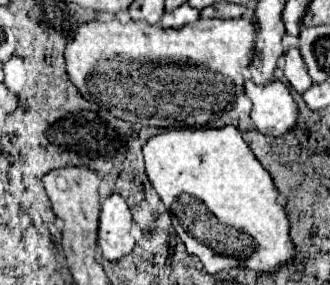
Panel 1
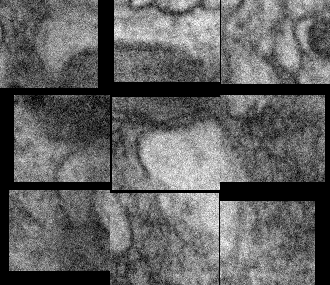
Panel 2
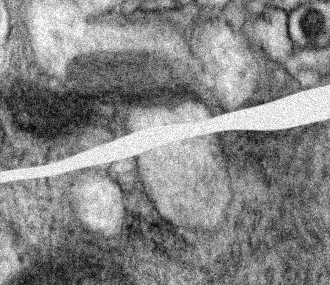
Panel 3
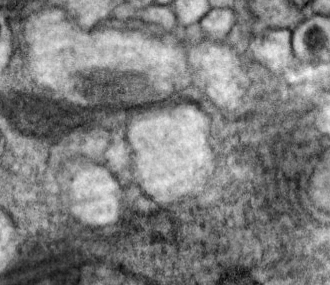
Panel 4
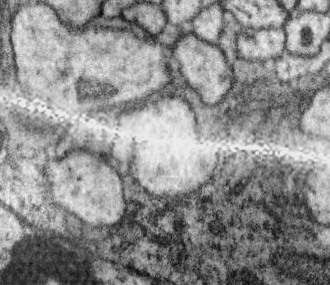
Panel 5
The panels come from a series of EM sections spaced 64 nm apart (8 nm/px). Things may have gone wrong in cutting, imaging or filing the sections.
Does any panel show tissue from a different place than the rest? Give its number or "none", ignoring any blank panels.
none

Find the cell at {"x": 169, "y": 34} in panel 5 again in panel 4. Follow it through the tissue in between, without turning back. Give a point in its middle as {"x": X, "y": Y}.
{"x": 191, "y": 35}

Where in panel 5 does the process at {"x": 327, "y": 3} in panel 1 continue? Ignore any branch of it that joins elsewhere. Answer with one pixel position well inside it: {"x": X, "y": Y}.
{"x": 253, "y": 5}

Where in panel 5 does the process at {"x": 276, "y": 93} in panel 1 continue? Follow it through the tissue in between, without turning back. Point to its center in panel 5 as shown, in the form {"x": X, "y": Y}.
{"x": 204, "y": 65}

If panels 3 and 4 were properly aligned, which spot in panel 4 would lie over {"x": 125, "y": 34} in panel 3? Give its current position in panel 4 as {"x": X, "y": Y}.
{"x": 127, "y": 42}

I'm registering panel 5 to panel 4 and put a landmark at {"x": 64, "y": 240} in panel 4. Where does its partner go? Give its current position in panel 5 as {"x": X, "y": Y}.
{"x": 71, "y": 241}

